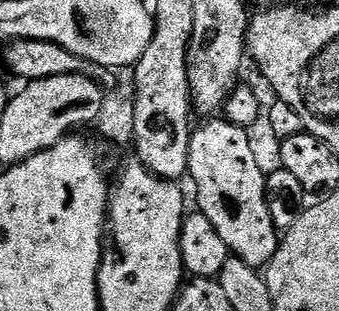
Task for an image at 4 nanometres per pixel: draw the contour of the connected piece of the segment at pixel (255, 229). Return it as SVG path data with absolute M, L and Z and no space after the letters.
M208 119L203 123L205 125L197 124L192 130L188 164L188 177L196 188L199 212L214 223L214 231L222 235L231 256L263 270L272 262L280 245L278 230L270 219L266 203L266 169L256 158L256 149L245 126L234 125L227 119Z

